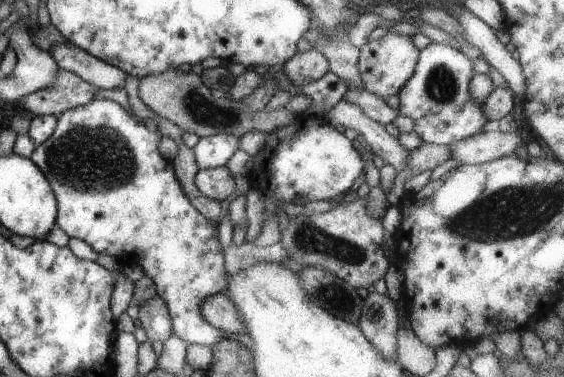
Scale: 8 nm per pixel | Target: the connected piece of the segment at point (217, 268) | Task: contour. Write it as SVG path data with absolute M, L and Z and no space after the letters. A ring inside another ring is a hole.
M93 99L89 104L71 108L59 115L53 134L49 136L46 142L36 146L35 151L29 156L29 159L43 172L43 175L47 178L51 186L51 190L53 190L53 195L55 196L58 207L57 218L55 218L56 226L63 230L63 232L69 236L69 239L76 238L87 242L98 254L111 255L113 258L118 258L122 263L129 261L135 263L139 262L139 265L144 267L145 275L153 280L157 295L165 302L169 310L173 334L179 336L181 340L185 340L187 345L195 344L211 347L213 344L221 342L221 338L226 336L230 337L219 330L219 328L211 326L211 324L207 322L207 319L203 318L200 310L201 304L205 302L205 298L223 293L223 290L225 290L225 282L227 282L227 274L225 274L227 271L226 262L224 255L221 253L221 246L217 234L215 234L219 223L205 218L203 214L197 211L197 208L193 207L193 204L191 204L189 198L187 198L185 192L183 192L179 180L177 180L173 173L173 163L167 160L167 158L163 158L161 152L159 152L159 140L161 140L161 138L162 134L159 131L151 132L151 130L145 126L145 122L141 122L141 120L138 120L135 116L131 116L127 110L117 102Z

